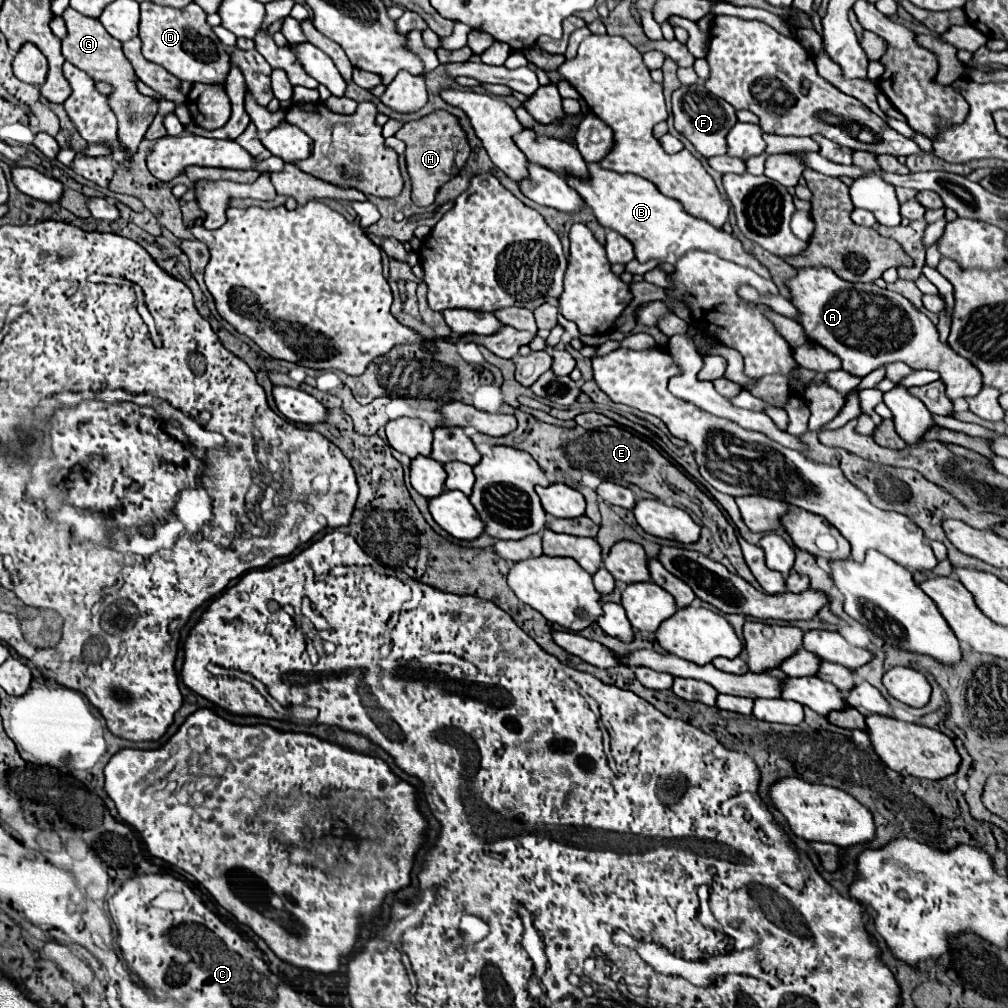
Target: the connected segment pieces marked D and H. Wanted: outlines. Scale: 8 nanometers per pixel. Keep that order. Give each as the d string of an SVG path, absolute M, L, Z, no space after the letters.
M154 2L140 4L140 38L146 60L160 64L178 80L202 84L226 84L230 72L228 48L218 40L212 26L206 22L206 12L198 4L188 4L182 10L158 6Z
M438 110L420 120L404 124L396 132L396 138L406 144L404 156L406 156L406 168L410 174L410 182L412 182L412 202L426 208L434 204L436 192L452 176L456 176L456 172L460 172L460 168L464 166L464 160L468 158L468 152L470 152L466 134L452 114Z

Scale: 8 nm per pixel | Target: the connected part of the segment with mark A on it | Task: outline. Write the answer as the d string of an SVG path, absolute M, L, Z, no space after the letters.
M800 268L794 278L786 280L786 288L790 290L790 302L798 310L796 320L808 340L836 354L842 370L864 378L880 366L904 362L914 370L938 370L950 400L970 398L982 390L982 374L972 362L934 338L936 334L928 334L932 340L922 336L928 326L916 328L916 320L926 320L928 316L916 310L902 294L882 290L876 284L844 282L830 268Z

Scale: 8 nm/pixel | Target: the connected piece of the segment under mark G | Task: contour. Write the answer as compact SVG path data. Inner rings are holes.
M66 8L64 14L62 14L64 22L66 22L66 28L68 28L68 34L66 38L62 40L62 56L74 64L76 68L84 70L94 82L108 82L114 86L114 92L108 96L110 100L110 106L118 118L118 140L126 152L124 156L124 166L128 168L128 160L136 154L138 150L138 144L142 142L148 126L152 124L156 112L158 112L158 102L154 98L148 98L148 96L142 96L134 84L134 70L132 70L132 64L128 62L128 58L124 56L122 52L122 44L120 40L112 38L106 28L100 24L100 20L96 18L90 18L90 16L84 16L72 8Z

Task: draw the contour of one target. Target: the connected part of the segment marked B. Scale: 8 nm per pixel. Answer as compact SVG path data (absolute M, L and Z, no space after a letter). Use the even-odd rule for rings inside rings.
M588 164L588 178L580 180L576 176L566 174L566 182L580 194L584 204L594 212L596 220L604 228L612 228L624 238L628 238L634 244L636 260L658 260L658 262L674 262L680 256L684 256L690 250L704 250L714 252L724 260L732 260L736 264L742 264L746 268L752 268L754 272L760 272L760 276L770 278L768 270L748 252L744 252L742 244L724 230L712 228L704 220L696 220L694 216L688 216L676 200L668 200L656 186L652 186L642 176L620 176L612 170L600 168L600 164Z

